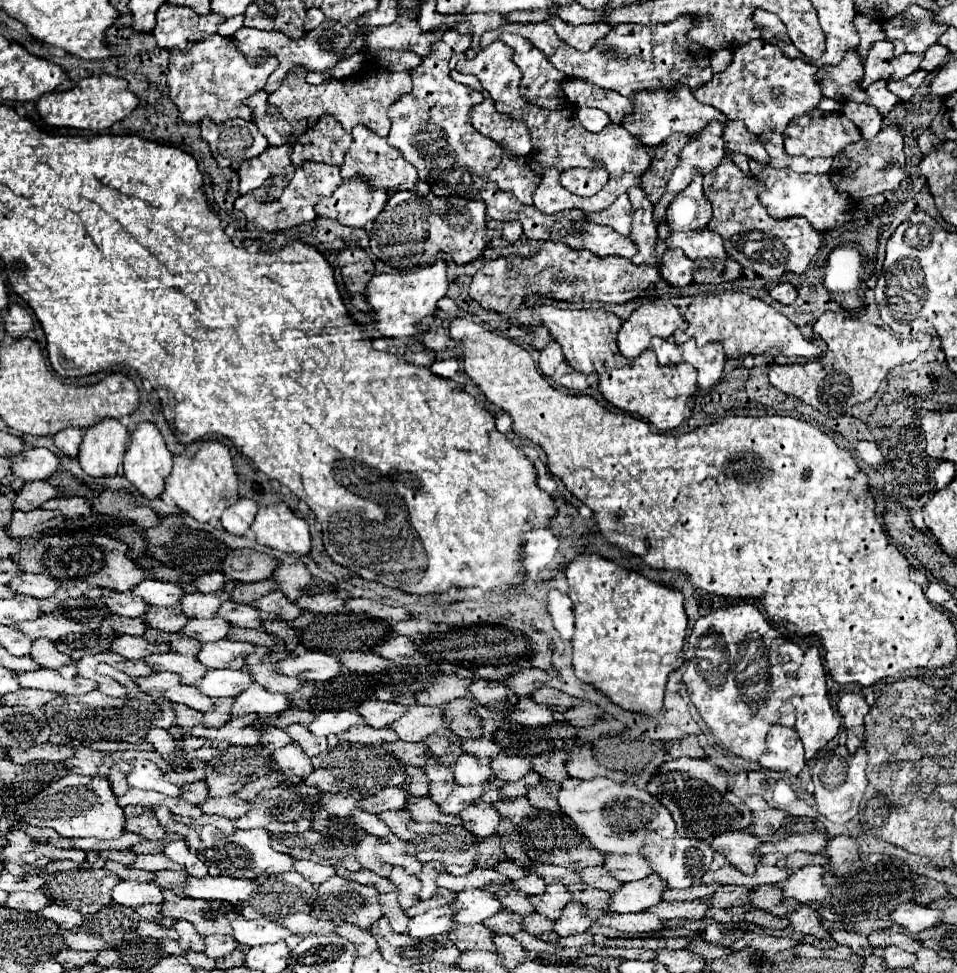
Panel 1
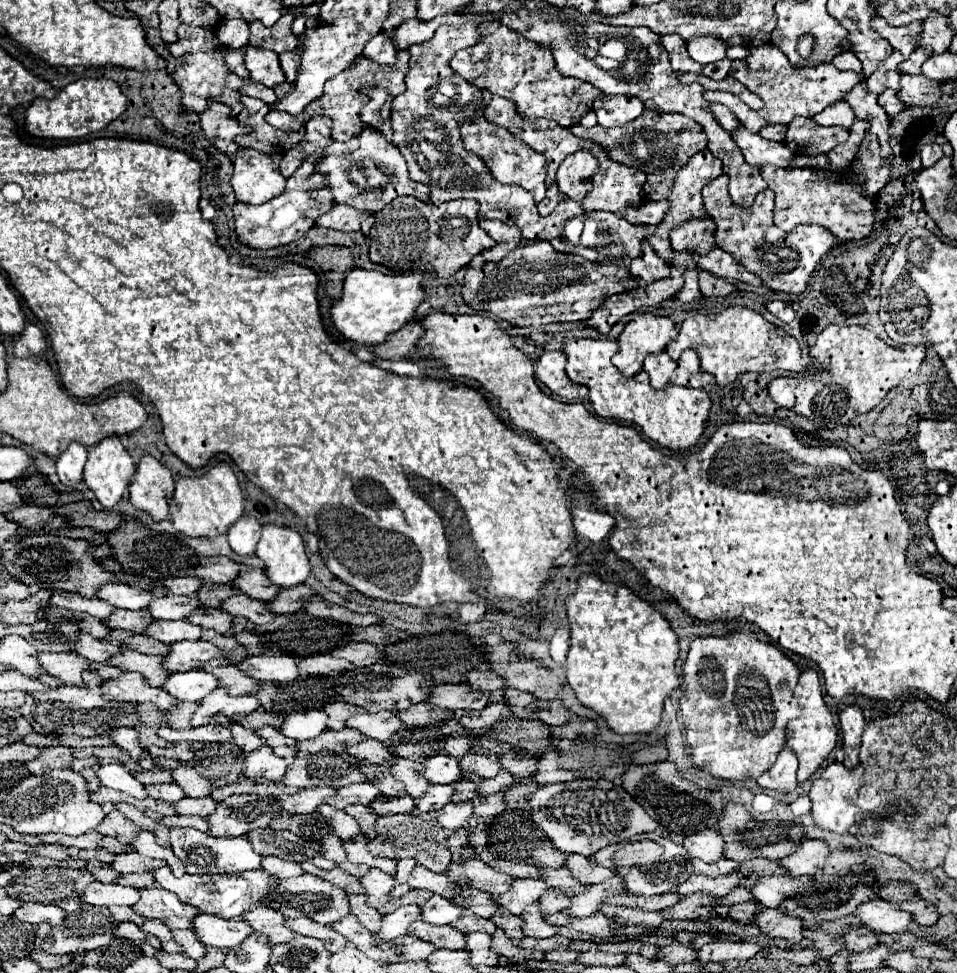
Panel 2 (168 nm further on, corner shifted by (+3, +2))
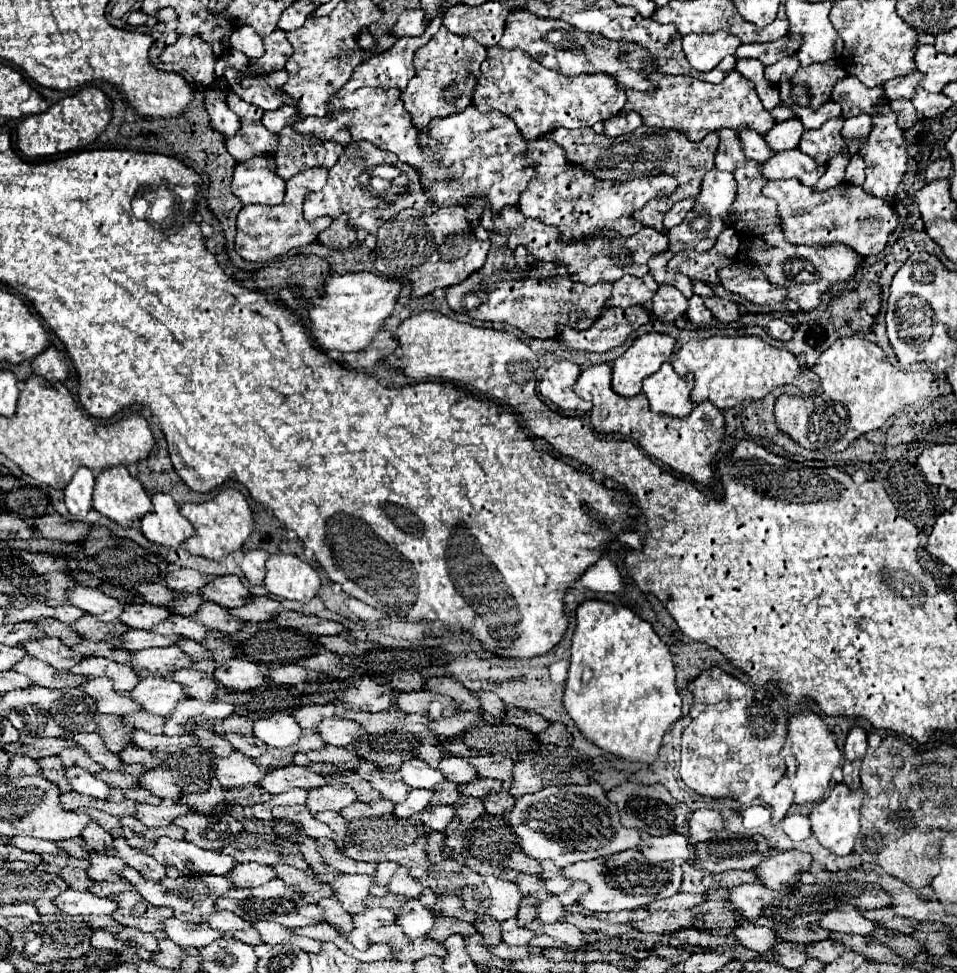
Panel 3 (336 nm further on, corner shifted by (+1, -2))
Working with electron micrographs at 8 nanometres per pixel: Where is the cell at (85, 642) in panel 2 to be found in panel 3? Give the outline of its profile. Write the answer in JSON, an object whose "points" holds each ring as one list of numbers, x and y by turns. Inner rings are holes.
{"points":[[41,638,41,640,31,640,21,644,27,654,35,658,43,658,49,664,55,664,57,670,69,670,71,666,77,666,85,656,77,654,73,648,69,648,63,640,59,638]]}

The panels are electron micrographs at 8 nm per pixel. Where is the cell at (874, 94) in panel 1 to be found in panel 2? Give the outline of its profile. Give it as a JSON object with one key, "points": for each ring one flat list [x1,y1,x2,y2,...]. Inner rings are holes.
{"points":[[887,88,881,96,879,96,879,104,887,110,887,114,891,116,891,118,895,118,899,112,903,112,907,106,897,98,897,92,895,90,891,90,891,88]]}

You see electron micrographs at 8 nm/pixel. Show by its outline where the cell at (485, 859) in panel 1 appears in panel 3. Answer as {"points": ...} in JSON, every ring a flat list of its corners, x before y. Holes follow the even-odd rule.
{"points":[[429,832,429,844,427,844,427,852,429,852,429,858,433,860,433,864,437,862,443,862,447,858,451,858,451,848,447,846,447,836,445,832]]}

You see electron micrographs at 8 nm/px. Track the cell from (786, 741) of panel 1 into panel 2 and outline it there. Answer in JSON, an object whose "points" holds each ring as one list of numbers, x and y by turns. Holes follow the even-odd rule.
{"points":[[785,746,779,752,777,762,773,764,773,768,769,768,767,772,763,772,757,778,757,784,759,784,759,788,769,788,769,790,777,790,777,792,787,794,787,792,793,792,797,788,795,772,797,772,797,758]]}

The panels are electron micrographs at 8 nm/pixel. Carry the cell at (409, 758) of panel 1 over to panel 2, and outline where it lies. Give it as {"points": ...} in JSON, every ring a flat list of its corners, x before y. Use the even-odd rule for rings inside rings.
{"points":[[363,740,355,746,347,746,347,754,357,758,363,764,381,764,381,766,389,766,393,764,397,758,389,758,387,748,381,742,375,740]]}

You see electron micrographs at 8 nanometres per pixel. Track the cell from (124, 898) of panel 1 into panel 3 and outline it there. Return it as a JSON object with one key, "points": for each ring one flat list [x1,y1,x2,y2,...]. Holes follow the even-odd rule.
{"points":[[65,890,55,898,55,904,61,908,65,914,79,914,79,916,89,916,89,914,113,914,119,910,119,904,109,898,95,896,91,892,79,892,79,890]]}

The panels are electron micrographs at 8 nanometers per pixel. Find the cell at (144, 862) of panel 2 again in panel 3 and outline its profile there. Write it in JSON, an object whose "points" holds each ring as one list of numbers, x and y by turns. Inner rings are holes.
{"points":[[93,854,89,858,91,866,87,868,87,874,89,878,101,882,101,880,111,880,111,882,117,882,117,880,123,880,121,878,121,872,123,868,127,866,125,860,121,860,119,856,107,856,107,854]]}

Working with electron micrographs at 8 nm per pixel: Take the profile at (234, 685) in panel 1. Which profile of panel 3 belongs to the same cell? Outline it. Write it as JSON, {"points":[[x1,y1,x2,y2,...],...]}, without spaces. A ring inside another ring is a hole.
{"points":[[143,678,137,688,131,692,133,700,137,700,147,712,167,716,171,714,179,702,187,700,185,686,171,678]]}

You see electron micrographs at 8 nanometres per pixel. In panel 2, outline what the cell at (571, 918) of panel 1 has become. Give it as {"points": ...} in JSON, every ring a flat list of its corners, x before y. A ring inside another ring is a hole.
{"points":[[531,904,531,908,527,908,527,912,521,912,519,916,523,920,523,934,531,936,531,938,551,938,557,934,557,926,545,924,543,922,543,914,539,912,539,908,535,904]]}

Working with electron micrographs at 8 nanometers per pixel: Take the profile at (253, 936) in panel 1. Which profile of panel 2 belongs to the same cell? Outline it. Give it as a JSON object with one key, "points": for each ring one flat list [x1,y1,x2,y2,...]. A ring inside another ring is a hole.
{"points":[[197,914,191,924,199,942,215,948,235,948,253,932,243,920,223,920,211,914]]}

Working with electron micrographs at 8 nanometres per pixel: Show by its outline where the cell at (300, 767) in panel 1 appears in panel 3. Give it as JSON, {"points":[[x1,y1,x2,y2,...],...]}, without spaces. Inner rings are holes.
{"points":[[233,752,229,758,219,758,215,766,217,766,215,776,225,788,259,784,267,774,265,768,257,766,255,760,245,756,243,752]]}

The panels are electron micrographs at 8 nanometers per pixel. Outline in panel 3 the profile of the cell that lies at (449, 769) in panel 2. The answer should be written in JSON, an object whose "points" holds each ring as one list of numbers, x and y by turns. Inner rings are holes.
{"points":[[413,758,407,760,401,766,401,778,405,780,405,784,409,784,411,788,425,788,425,790,433,790,439,782,445,780,445,774,437,768,433,768,429,762]]}

